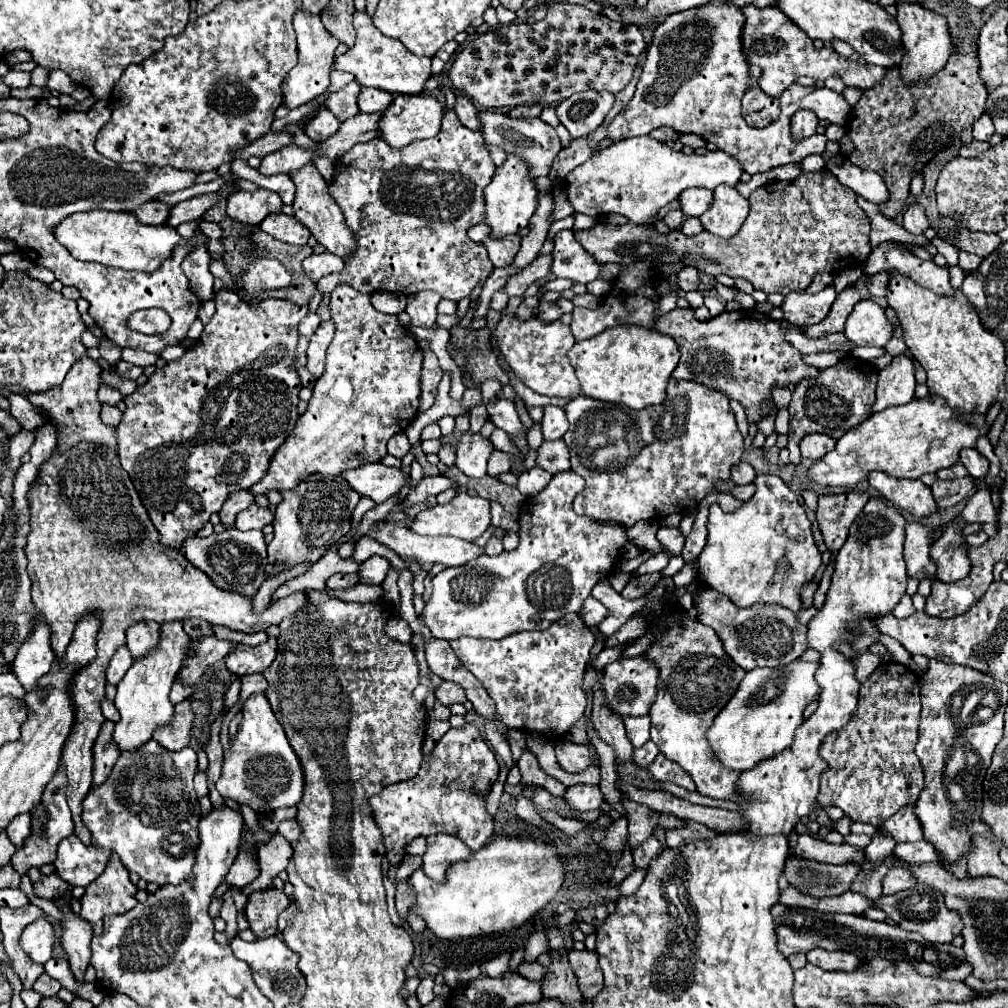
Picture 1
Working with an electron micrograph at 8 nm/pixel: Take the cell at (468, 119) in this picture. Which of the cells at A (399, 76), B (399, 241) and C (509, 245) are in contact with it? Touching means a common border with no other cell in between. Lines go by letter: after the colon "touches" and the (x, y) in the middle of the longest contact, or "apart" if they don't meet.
A: apart
B: touches (463, 124)
C: apart

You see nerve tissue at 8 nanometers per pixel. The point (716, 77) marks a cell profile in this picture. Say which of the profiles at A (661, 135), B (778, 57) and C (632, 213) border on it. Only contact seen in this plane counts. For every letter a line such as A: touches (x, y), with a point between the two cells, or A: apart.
A: touches (666, 126)
B: touches (741, 38)
C: touches (734, 156)

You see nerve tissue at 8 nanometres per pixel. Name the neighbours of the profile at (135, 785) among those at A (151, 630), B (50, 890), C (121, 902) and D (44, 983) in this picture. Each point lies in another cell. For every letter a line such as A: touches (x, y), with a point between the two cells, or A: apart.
A: apart
B: touches (64, 879)
C: touches (107, 864)
D: apart

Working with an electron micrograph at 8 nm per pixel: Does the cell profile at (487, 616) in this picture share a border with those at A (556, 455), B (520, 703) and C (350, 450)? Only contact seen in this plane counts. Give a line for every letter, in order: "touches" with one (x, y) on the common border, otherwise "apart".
A: touches (561, 471)
B: touches (514, 633)
C: apart

